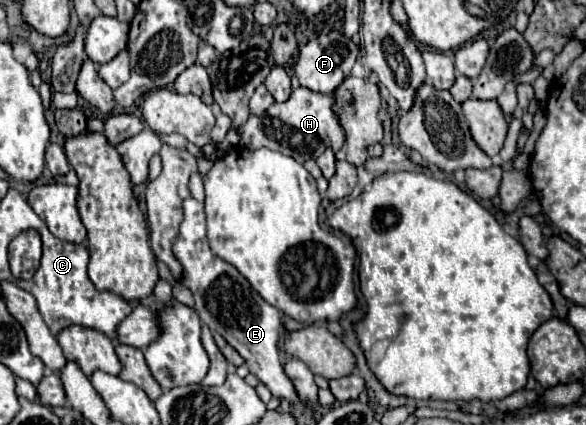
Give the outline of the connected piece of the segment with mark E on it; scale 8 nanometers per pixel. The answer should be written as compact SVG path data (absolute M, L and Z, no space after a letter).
M188 197L184 201L184 221L180 225L180 235L174 243L174 255L184 267L182 283L192 291L194 295L194 309L198 311L200 319L216 333L220 333L228 345L232 345L246 361L248 369L260 383L264 383L274 397L288 401L290 405L300 403L298 393L290 381L290 377L284 373L280 361L278 361L278 329L282 325L282 313L266 303L238 273L238 269L226 261L222 261L218 255L212 253L208 237L206 237L206 215L204 215L204 203Z

